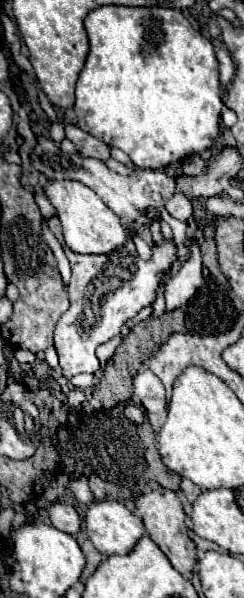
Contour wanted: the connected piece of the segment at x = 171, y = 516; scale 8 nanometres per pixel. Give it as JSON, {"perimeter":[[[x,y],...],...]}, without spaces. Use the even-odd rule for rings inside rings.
{"perimeter":[[[155,489],[147,495],[141,495],[135,499],[135,507],[137,507],[137,513],[139,517],[143,519],[143,525],[149,533],[149,537],[157,543],[157,547],[167,555],[167,559],[171,561],[171,565],[179,571],[179,573],[191,573],[195,569],[195,543],[189,539],[189,533],[187,533],[187,527],[185,527],[185,513],[183,513],[183,507],[181,507],[181,501],[177,499],[177,495],[169,489]]]}

